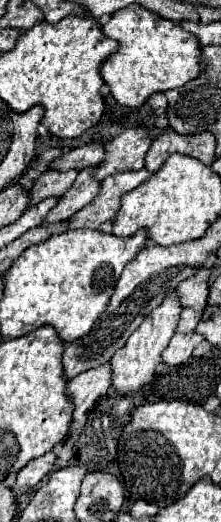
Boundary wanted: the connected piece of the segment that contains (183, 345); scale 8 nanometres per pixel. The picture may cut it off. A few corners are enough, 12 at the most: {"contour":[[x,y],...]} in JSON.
{"contour":[[174,333],[162,353],[168,365],[182,365],[194,347],[200,333]]}

